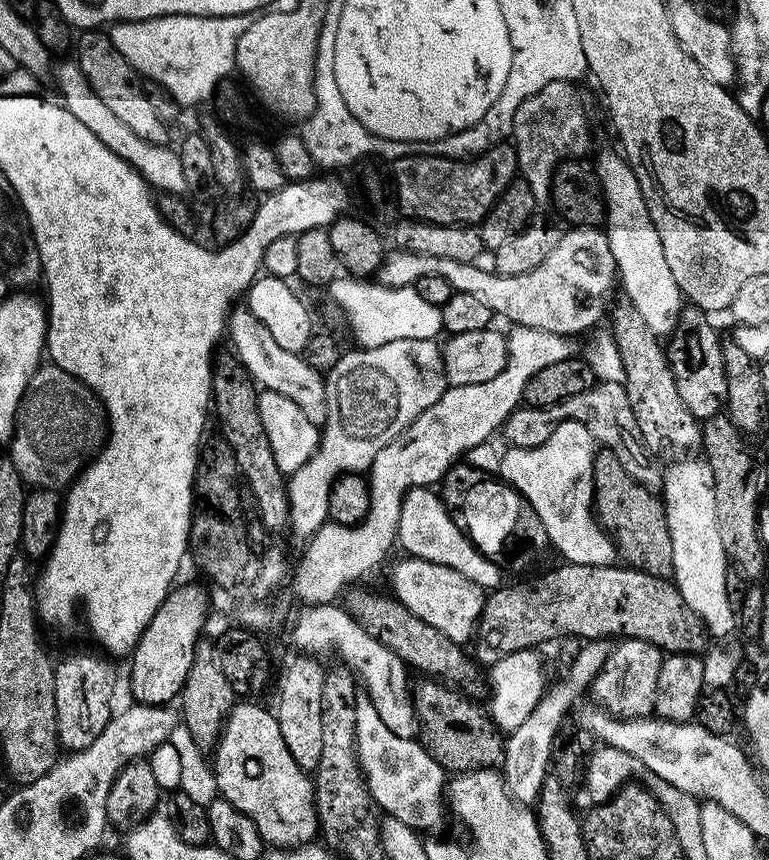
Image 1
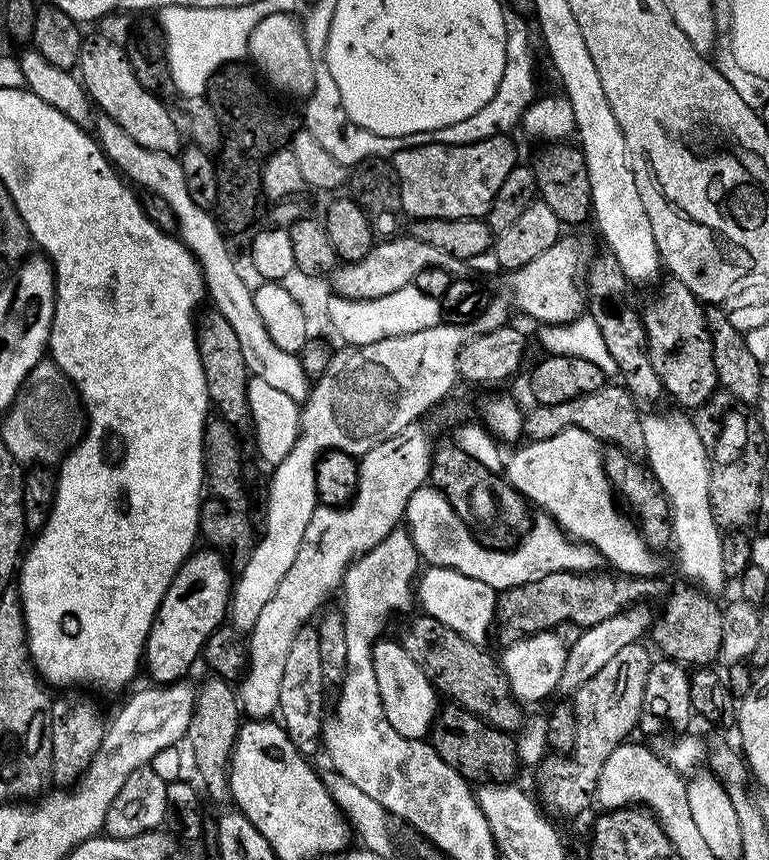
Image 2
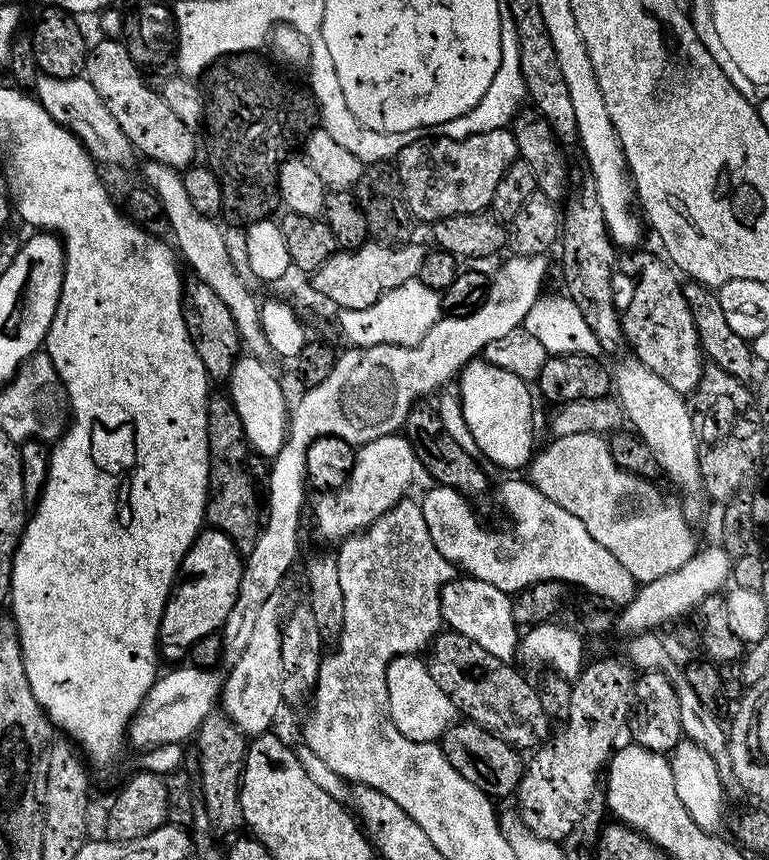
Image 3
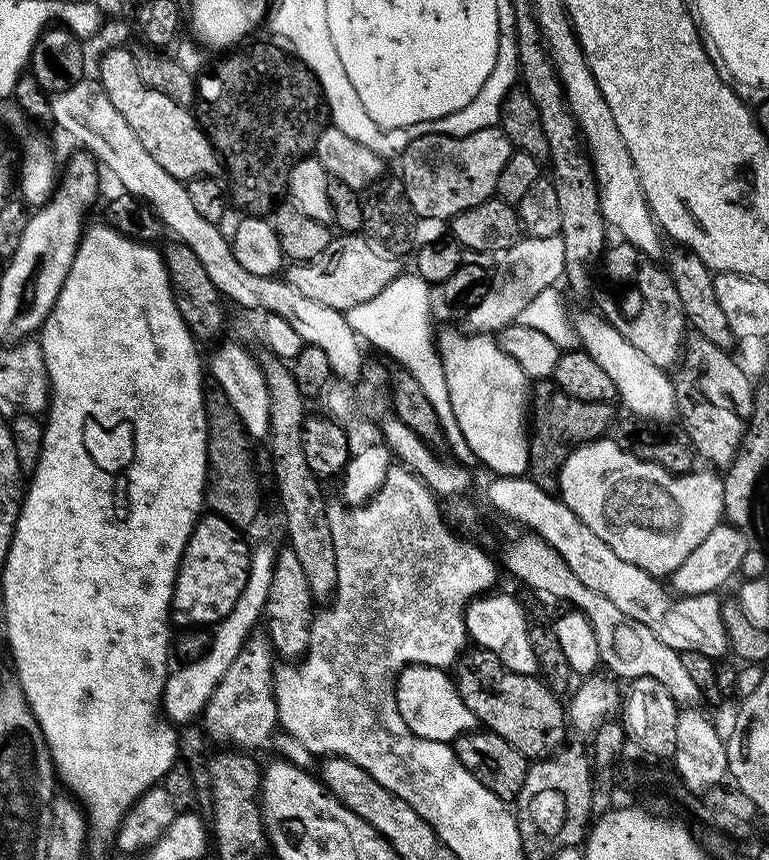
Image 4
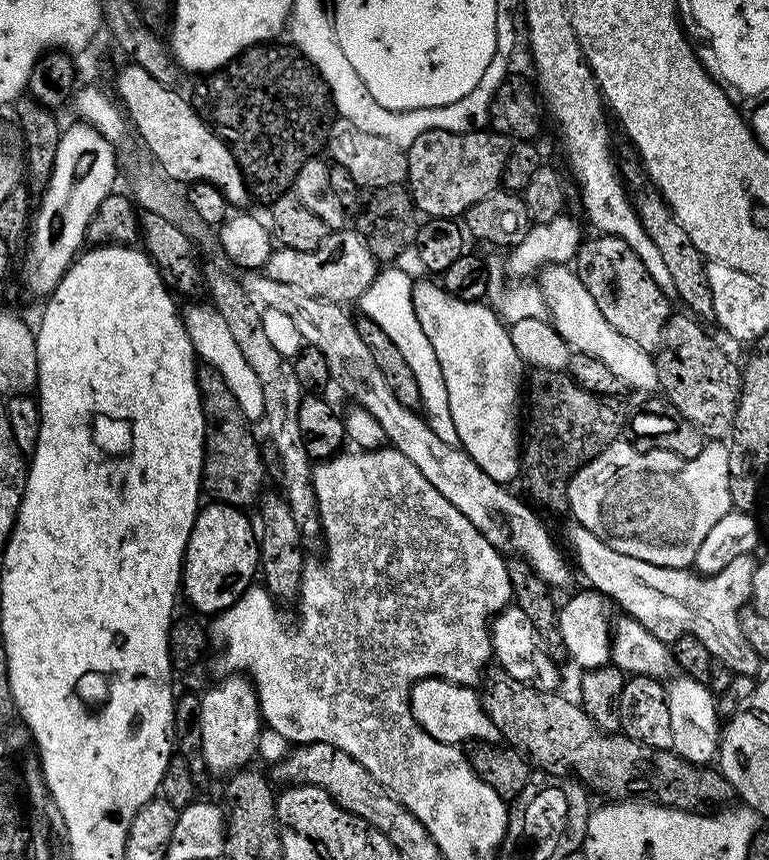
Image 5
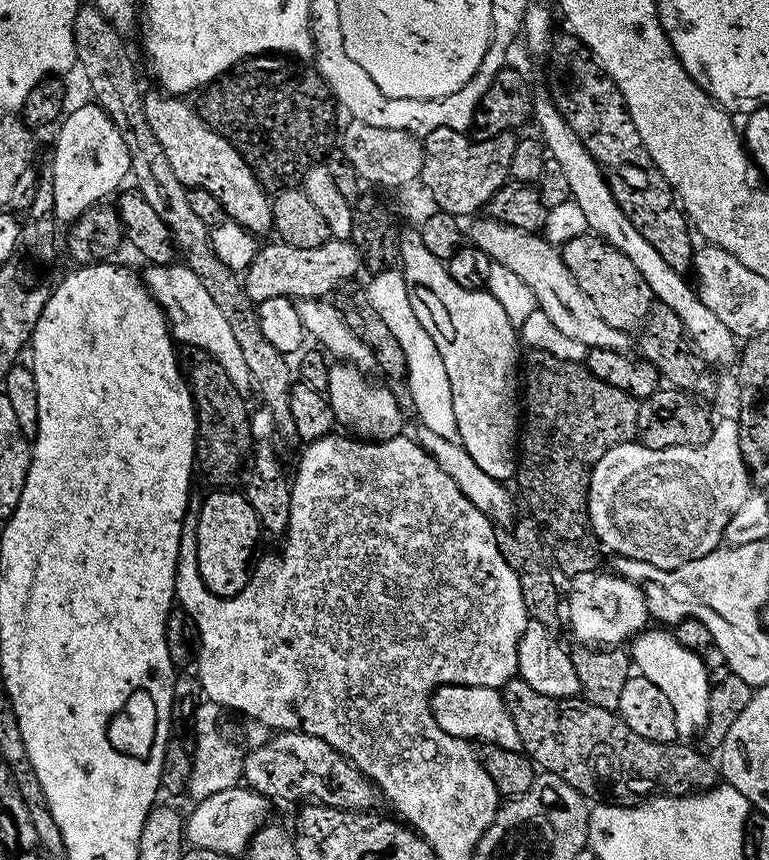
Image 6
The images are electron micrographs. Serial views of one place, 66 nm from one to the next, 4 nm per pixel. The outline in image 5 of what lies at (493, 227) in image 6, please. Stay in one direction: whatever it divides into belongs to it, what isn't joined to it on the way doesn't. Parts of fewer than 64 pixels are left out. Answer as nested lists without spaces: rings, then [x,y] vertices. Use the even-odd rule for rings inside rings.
[[[550,264],[539,273],[539,291],[543,293],[543,302],[550,323],[556,328],[558,334],[569,345],[573,353],[581,352],[590,358],[598,358],[609,368],[618,374],[621,385],[637,388],[640,392],[648,392],[658,385],[656,362],[653,353],[642,350],[638,342],[630,342],[606,318],[602,318],[602,310],[590,298],[590,290],[582,286],[578,274],[568,264]]]

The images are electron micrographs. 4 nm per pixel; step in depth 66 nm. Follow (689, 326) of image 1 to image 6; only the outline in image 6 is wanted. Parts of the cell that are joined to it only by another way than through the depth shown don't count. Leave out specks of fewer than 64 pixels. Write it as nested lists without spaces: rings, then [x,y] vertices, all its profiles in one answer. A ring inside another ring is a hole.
[[[585,234],[567,240],[560,248],[560,257],[574,282],[578,282],[582,294],[590,298],[602,322],[621,330],[639,329],[654,303],[654,297],[650,286],[646,286],[638,274],[638,266],[634,266],[622,250],[610,246],[598,235]]]

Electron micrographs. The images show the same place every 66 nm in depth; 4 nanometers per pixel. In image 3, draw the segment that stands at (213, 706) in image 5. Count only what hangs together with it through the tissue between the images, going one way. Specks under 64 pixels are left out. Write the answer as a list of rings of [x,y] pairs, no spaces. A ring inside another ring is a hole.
[[[279,599],[268,600],[259,611],[255,620],[255,627],[247,641],[246,650],[232,668],[227,669],[227,676],[222,681],[222,691],[219,703],[222,705],[223,715],[233,720],[245,737],[255,738],[263,736],[269,731],[272,719],[279,714],[284,704],[282,694],[282,657],[280,630],[282,610],[280,612]]]

